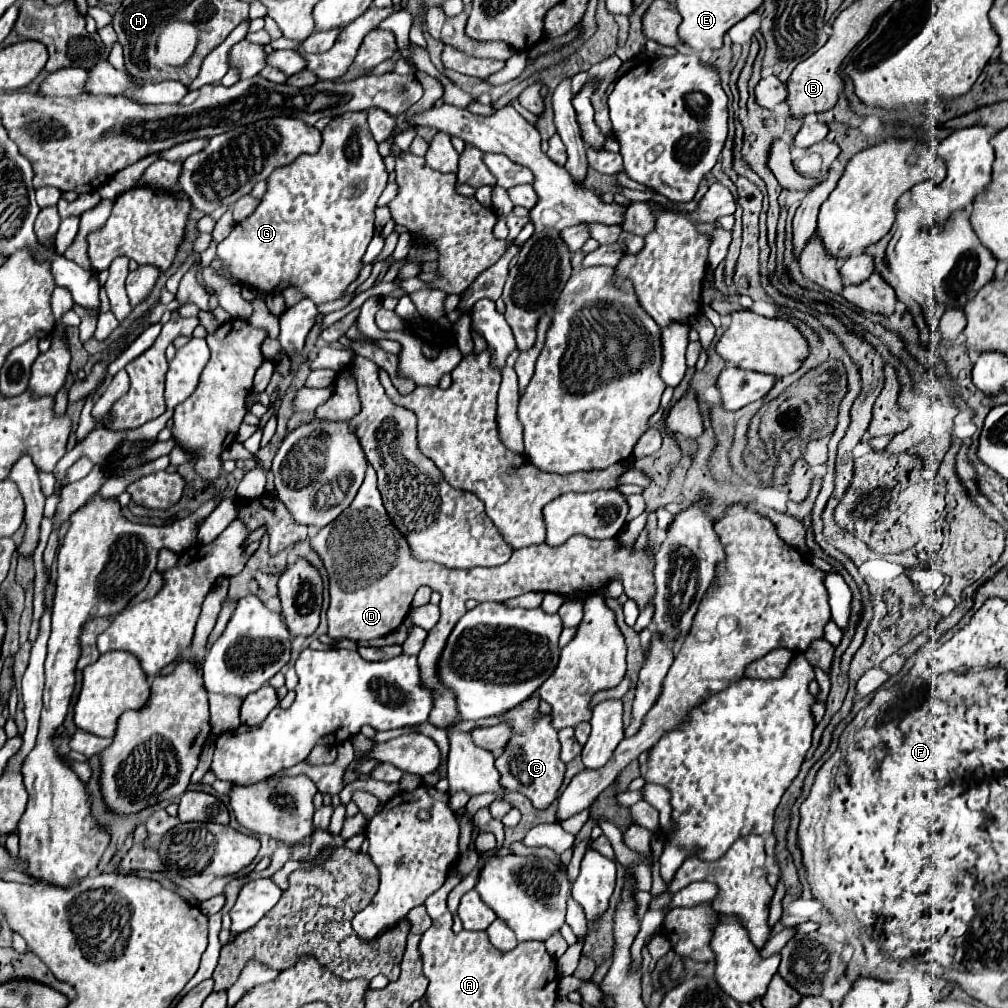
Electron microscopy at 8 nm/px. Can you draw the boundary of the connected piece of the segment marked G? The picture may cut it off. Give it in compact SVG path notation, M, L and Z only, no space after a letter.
M350 111L350 113L344 113L344 115L332 119L332 121L326 125L326 129L322 131L322 147L318 149L318 153L314 153L314 155L304 153L304 155L300 155L296 161L292 161L290 165L276 167L276 169L272 171L272 175L266 179L268 189L266 189L266 193L264 193L260 205L256 207L256 211L254 211L250 217L246 217L244 221L236 223L234 229L232 229L232 233L230 233L224 241L218 243L216 257L220 259L222 269L224 269L226 273L230 273L232 277L236 277L242 285L252 287L252 289L254 289L256 293L260 293L260 295L280 295L284 289L294 287L294 289L298 289L306 299L312 299L316 305L328 303L328 301L334 301L334 299L340 299L340 297L344 297L346 289L358 279L358 275L360 275L360 271L362 271L362 267L364 267L362 257L364 257L364 253L366 253L366 247L368 247L370 239L374 237L374 209L376 209L376 201L378 201L382 189L386 187L386 183L388 183L386 165L384 165L384 161L382 161L382 155L378 153L378 143L374 141L374 137L370 135L370 129L366 127L366 113L364 113L364 111Z

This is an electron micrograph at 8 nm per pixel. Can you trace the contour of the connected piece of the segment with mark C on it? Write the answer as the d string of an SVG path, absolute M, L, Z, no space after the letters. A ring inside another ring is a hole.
M534 693L524 703L502 715L502 719L512 729L512 737L506 743L502 755L496 759L496 767L502 775L504 787L524 793L536 809L546 809L556 799L566 767L560 761L560 741L558 741L558 731L552 725L552 717L540 713L538 705L540 705L540 695Z

